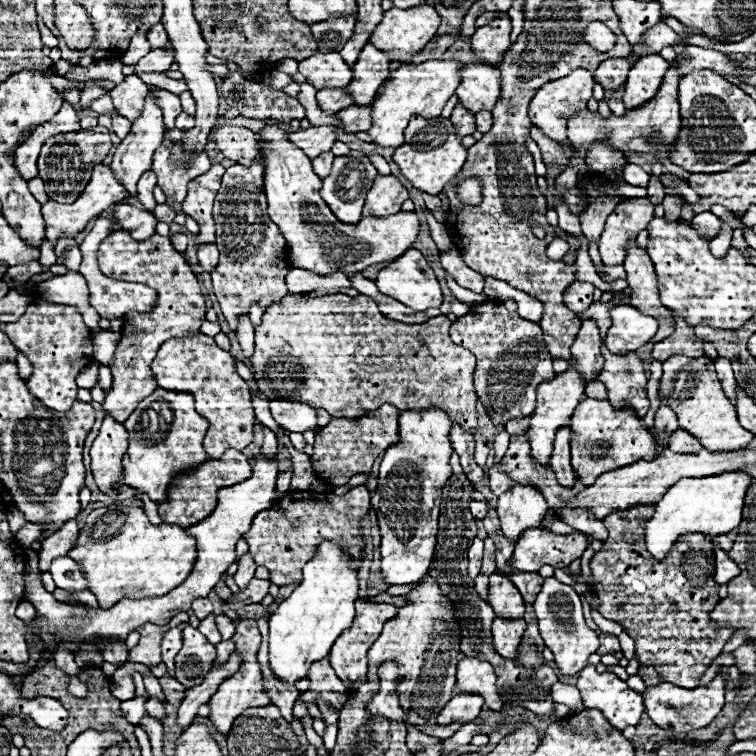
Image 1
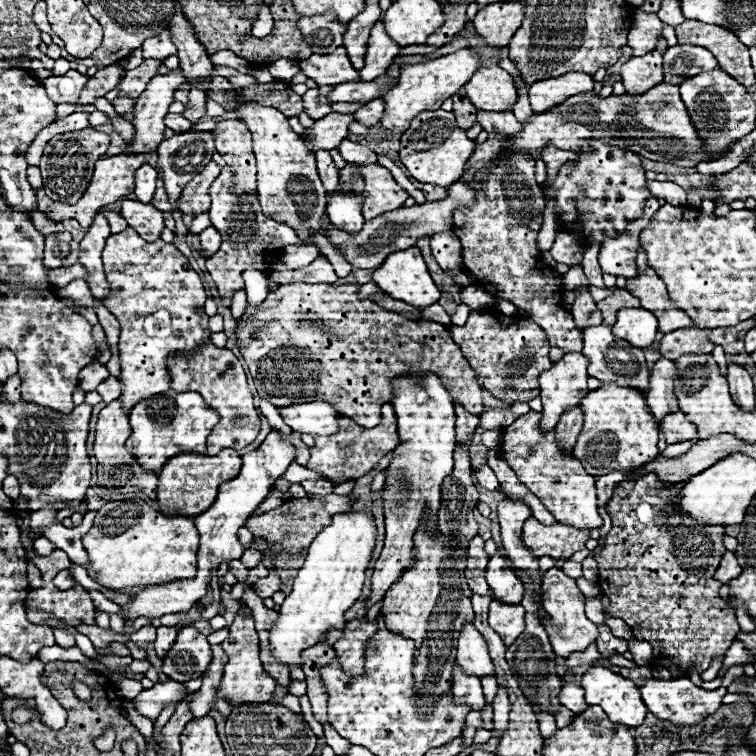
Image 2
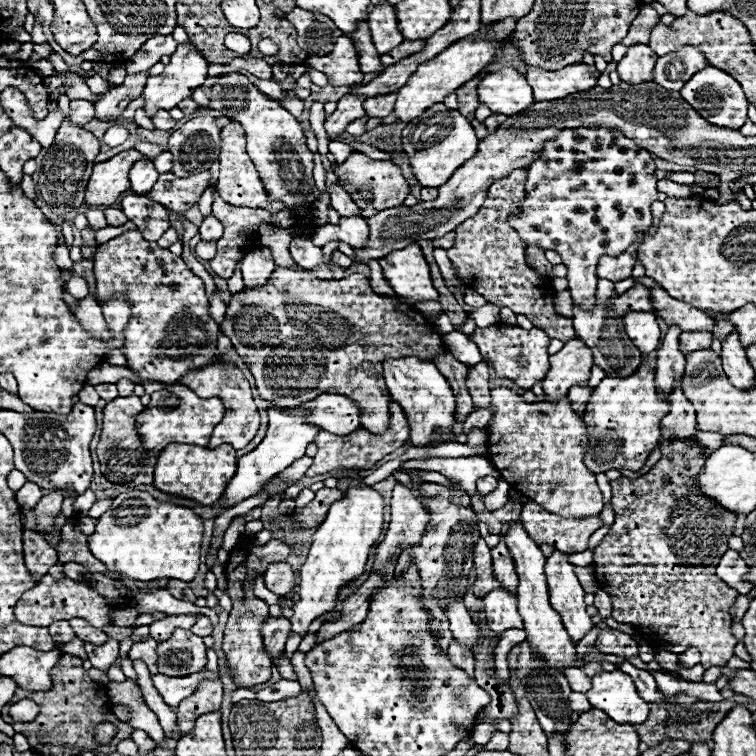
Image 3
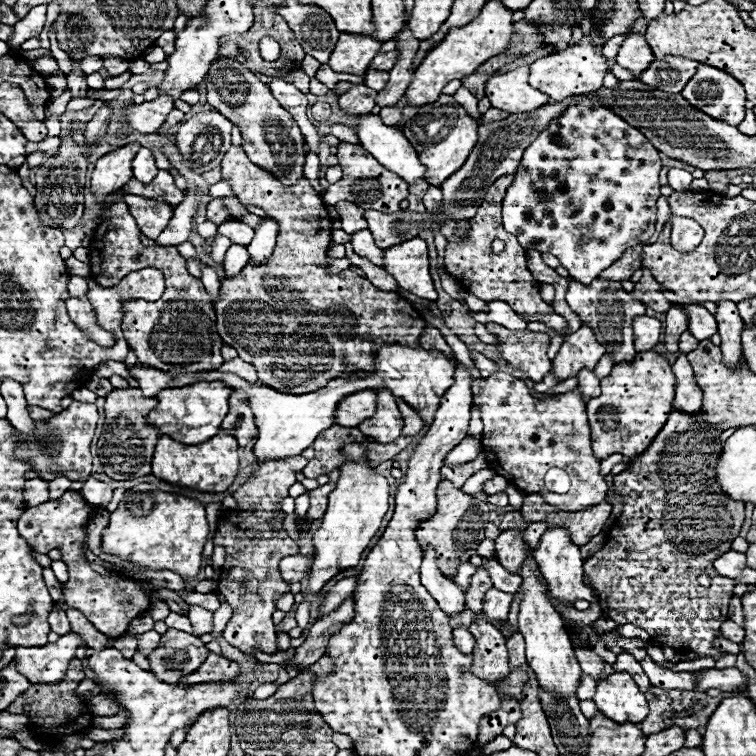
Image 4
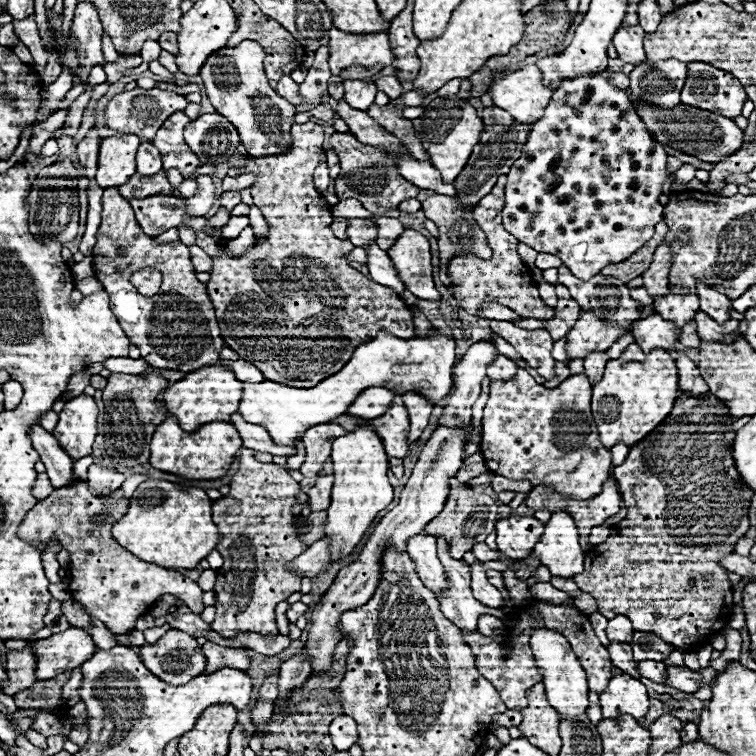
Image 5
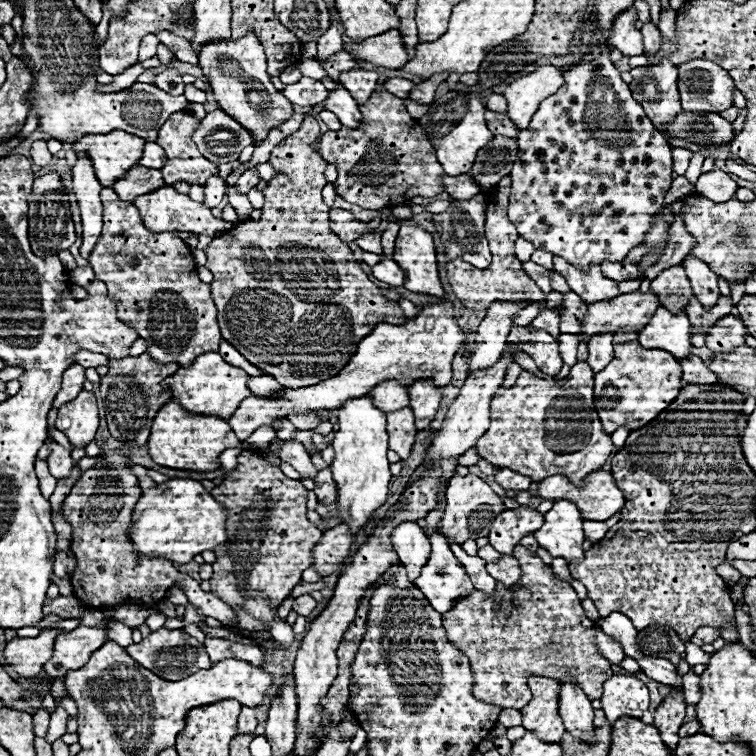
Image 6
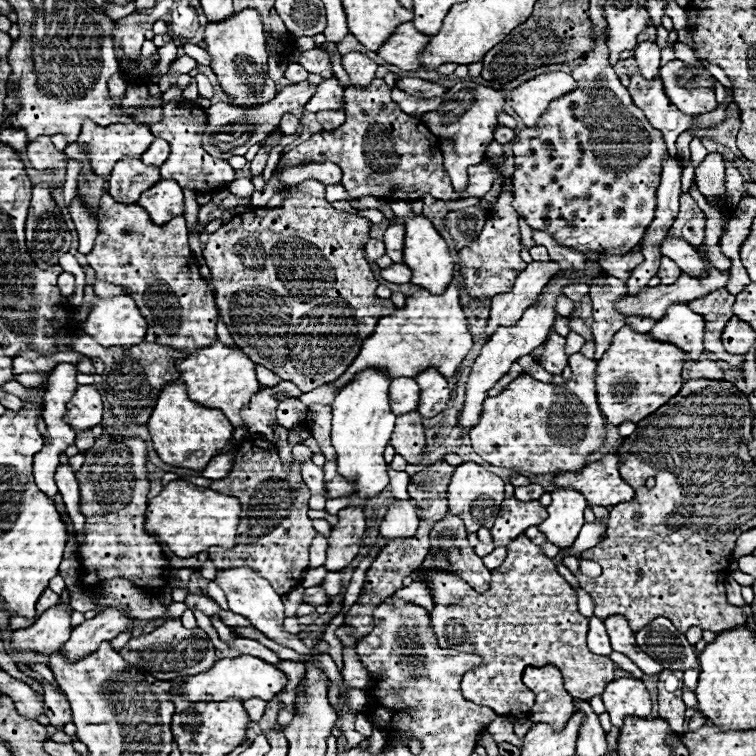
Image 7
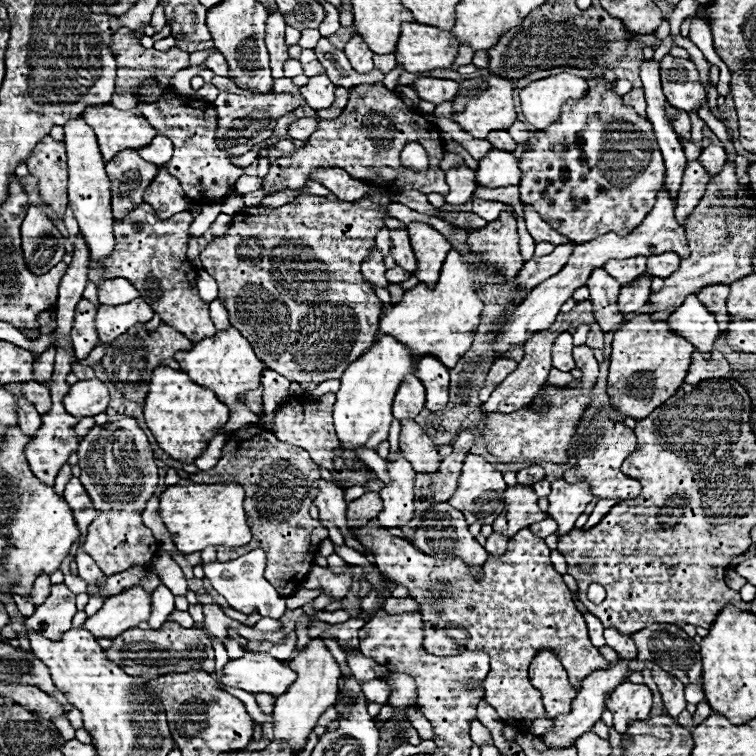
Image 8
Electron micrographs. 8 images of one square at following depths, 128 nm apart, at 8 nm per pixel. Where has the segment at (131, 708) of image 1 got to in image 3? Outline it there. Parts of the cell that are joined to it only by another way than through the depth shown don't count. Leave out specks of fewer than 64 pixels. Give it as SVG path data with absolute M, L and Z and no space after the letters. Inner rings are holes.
M200 670L200 672L194 672L192 676L184 676L184 678L170 678L164 674L152 674L154 686L158 688L164 702L172 708L176 708L190 694L194 694L196 688L200 686L200 682L204 682L204 680L220 680L220 672Z

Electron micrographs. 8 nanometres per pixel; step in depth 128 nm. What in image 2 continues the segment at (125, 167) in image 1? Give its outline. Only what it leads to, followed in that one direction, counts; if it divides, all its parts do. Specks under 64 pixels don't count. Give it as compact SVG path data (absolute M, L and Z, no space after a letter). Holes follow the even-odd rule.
M180 68L164 74L164 76L154 76L146 90L138 96L136 100L136 118L134 118L134 128L136 128L136 136L132 142L126 144L126 152L154 152L156 146L160 144L160 140L164 138L164 114L168 114L168 106L174 102L174 92L182 86L182 84L190 84L190 80L184 76L184 72Z

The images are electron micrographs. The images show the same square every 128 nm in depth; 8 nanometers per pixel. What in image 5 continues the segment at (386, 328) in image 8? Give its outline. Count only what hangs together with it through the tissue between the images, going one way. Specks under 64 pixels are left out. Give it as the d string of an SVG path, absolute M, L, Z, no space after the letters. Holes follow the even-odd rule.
M432 328L428 336L412 338L398 338L380 330L372 340L356 348L350 362L340 372L322 380L314 388L292 388L272 380L264 380L260 384L244 384L244 396L240 400L238 414L246 422L264 426L276 444L294 446L312 424L324 424L348 412L356 396L370 386L392 388L396 394L420 392L436 406L452 386L452 366L456 360L454 348L454 338L444 336L438 328Z

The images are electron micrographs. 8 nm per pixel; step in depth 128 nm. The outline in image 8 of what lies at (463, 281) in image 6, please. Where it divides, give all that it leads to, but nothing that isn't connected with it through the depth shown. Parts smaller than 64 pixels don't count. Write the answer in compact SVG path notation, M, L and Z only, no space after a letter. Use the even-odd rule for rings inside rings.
M502 212L502 216L490 222L486 228L476 230L468 238L470 252L484 254L478 262L498 266L500 274L512 278L524 266L520 246L518 246L518 230L516 218L510 212Z

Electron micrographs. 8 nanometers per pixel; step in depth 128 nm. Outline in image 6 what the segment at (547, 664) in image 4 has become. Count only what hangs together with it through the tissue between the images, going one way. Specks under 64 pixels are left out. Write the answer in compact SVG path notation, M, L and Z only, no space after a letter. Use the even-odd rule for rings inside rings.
M560 682L560 716L564 720L566 730L580 740L582 744L596 744L594 732L594 708L586 694L576 686L576 682Z

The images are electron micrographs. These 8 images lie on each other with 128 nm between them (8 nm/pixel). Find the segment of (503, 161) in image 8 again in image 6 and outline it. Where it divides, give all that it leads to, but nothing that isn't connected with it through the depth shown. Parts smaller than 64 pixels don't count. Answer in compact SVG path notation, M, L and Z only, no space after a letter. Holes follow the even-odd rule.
M470 174L456 176L456 178L444 176L444 188L454 200L470 200L476 194L480 194L480 186Z

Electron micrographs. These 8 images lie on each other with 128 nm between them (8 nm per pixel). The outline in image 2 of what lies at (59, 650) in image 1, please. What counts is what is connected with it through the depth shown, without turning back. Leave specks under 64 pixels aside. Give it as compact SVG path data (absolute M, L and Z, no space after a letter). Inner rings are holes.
M56 628L54 630L54 636L56 636L56 644L58 646L64 646L64 648L70 648L74 646L74 634L66 628Z

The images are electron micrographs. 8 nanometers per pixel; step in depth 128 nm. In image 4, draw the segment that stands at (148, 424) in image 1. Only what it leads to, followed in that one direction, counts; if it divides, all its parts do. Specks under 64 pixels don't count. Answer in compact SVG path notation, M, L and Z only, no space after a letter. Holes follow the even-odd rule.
M220 380L196 382L182 388L166 388L160 394L156 394L158 406L150 412L148 420L160 428L160 434L168 434L184 444L200 444L210 440L218 432L228 412L228 398L232 392L234 390Z

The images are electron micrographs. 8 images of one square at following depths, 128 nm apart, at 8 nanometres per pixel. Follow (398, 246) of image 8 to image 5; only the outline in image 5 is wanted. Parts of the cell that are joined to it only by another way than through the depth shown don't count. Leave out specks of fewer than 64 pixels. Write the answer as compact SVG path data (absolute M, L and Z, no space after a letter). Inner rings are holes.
M386 216L376 218L376 224L378 224L376 244L384 250L390 250L390 246L396 242L396 238L404 232L404 226L396 218L386 218Z

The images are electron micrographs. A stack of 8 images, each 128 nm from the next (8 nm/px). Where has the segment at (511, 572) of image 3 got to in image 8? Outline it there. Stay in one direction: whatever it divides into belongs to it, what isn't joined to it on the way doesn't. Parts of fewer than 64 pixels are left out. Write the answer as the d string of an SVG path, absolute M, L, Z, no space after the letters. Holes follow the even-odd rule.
M508 486L504 492L504 504L506 510L492 522L494 532L500 532L504 536L514 536L520 528L528 528L534 522L540 522L546 518L546 514L538 508L538 496L532 490L532 486Z

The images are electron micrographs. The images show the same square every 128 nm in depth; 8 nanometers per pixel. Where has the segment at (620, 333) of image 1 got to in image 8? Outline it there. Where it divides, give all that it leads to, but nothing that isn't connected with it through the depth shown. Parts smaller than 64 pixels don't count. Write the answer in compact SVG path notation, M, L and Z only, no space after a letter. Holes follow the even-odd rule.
M696 294L688 296L682 306L668 318L674 332L680 332L686 340L698 348L698 352L712 352L716 340L720 338L720 328L716 316L698 300Z

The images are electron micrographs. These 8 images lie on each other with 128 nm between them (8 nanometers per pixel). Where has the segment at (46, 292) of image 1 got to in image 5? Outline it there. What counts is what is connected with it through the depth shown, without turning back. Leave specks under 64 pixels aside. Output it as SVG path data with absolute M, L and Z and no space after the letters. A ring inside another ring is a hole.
M86 278L86 280L78 280L76 282L76 290L80 290L84 296L88 296L88 294L100 292L102 290L102 284L96 278Z

